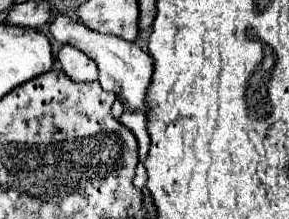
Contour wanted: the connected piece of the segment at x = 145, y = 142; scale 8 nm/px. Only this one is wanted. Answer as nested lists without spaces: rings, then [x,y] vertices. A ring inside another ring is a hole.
[[[124,111],[120,117],[120,123],[126,125],[138,139],[140,157],[148,155],[150,149],[150,135],[148,135],[148,115],[146,111]]]

